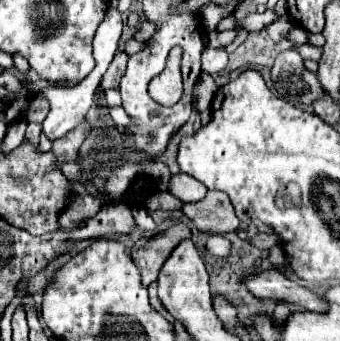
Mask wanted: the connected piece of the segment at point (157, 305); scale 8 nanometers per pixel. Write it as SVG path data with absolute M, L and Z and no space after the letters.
M152 283L152 285L148 287L148 291L150 291L150 305L152 305L152 307L162 315L162 317L166 317L170 323L174 323L176 319L174 319L174 317L164 309L164 305L160 303L160 299L158 299L158 295L156 295L156 283Z

